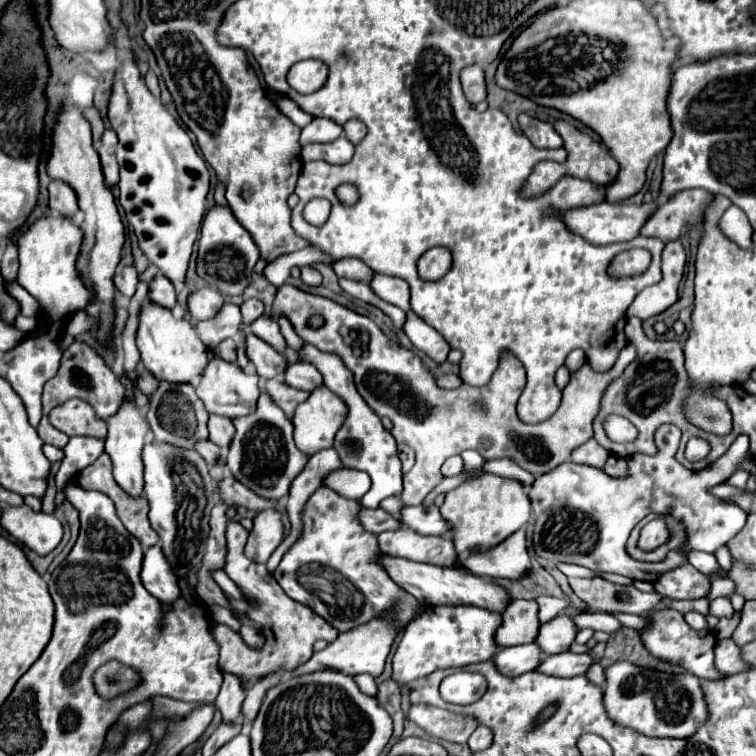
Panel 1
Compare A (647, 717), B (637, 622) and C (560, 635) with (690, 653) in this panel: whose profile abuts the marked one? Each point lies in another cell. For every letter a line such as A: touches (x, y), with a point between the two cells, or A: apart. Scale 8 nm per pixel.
A: touches (693, 674)
B: touches (648, 625)
C: apart

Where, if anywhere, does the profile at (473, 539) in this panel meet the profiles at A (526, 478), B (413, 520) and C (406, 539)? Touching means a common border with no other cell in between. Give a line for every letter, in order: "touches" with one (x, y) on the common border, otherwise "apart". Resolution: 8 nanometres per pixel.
A: touches (507, 477)
B: touches (445, 520)
C: touches (454, 546)

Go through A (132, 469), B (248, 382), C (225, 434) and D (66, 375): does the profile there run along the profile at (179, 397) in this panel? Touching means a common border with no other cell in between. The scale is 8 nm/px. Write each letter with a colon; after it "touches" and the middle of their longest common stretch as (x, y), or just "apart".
A: touches (148, 423)
B: touches (200, 399)
C: touches (207, 426)
D: apart

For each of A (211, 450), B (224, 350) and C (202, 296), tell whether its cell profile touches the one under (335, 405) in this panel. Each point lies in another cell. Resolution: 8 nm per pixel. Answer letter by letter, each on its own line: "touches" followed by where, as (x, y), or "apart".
A: apart
B: apart
C: apart

